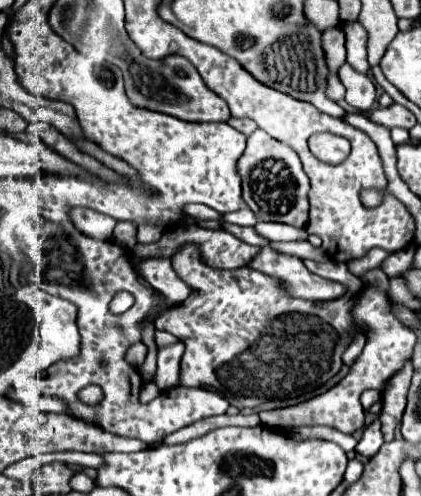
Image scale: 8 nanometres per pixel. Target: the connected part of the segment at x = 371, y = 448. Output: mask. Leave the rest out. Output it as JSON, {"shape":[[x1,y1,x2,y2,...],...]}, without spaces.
{"shape":[[374,421,370,427,364,429,364,435,358,441,356,451,360,455,364,455,366,459,372,459,380,451,382,443,384,443,384,439,382,439,382,433,380,433,380,421]]}

